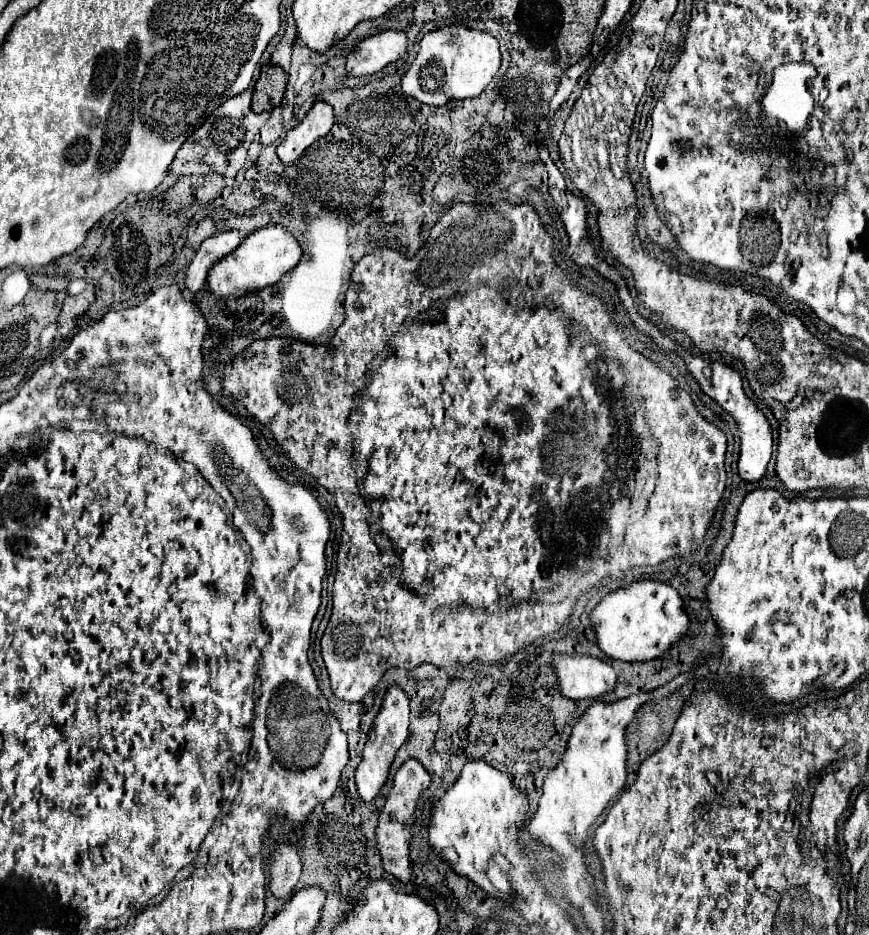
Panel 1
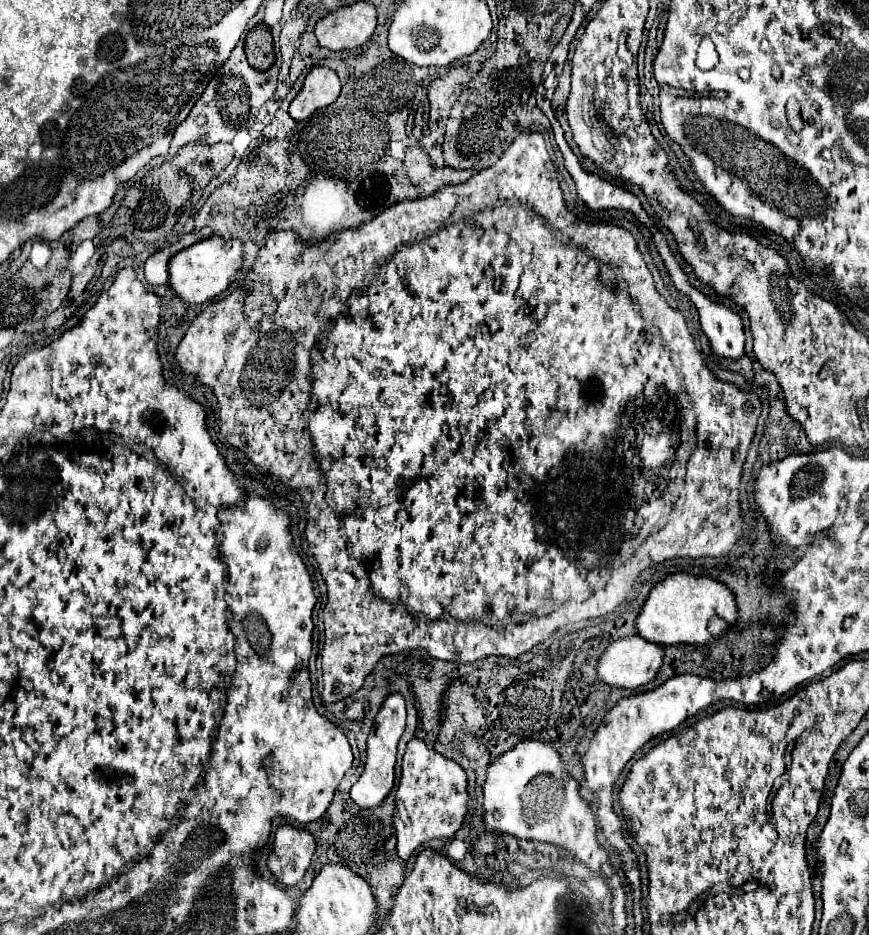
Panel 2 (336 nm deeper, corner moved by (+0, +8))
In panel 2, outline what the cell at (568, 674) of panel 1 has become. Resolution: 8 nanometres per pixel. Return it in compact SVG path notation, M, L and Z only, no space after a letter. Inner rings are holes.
M631 635L625 639L617 639L607 647L607 651L599 659L599 679L611 687L621 687L621 689L637 689L641 685L647 685L657 677L657 671L661 669L663 663L663 645L651 643L647 639L641 639L641 635Z

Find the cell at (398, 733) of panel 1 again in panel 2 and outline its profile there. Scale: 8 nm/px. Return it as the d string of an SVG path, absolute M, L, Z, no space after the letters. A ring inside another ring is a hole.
M391 693L377 717L375 717L375 727L369 733L369 741L367 741L367 763L365 763L365 771L359 777L359 781L351 787L351 799L361 805L361 807L377 807L383 803L383 799L389 795L389 791L393 789L393 781L395 781L395 755L397 755L397 743L403 735L405 729L405 699L399 693Z

